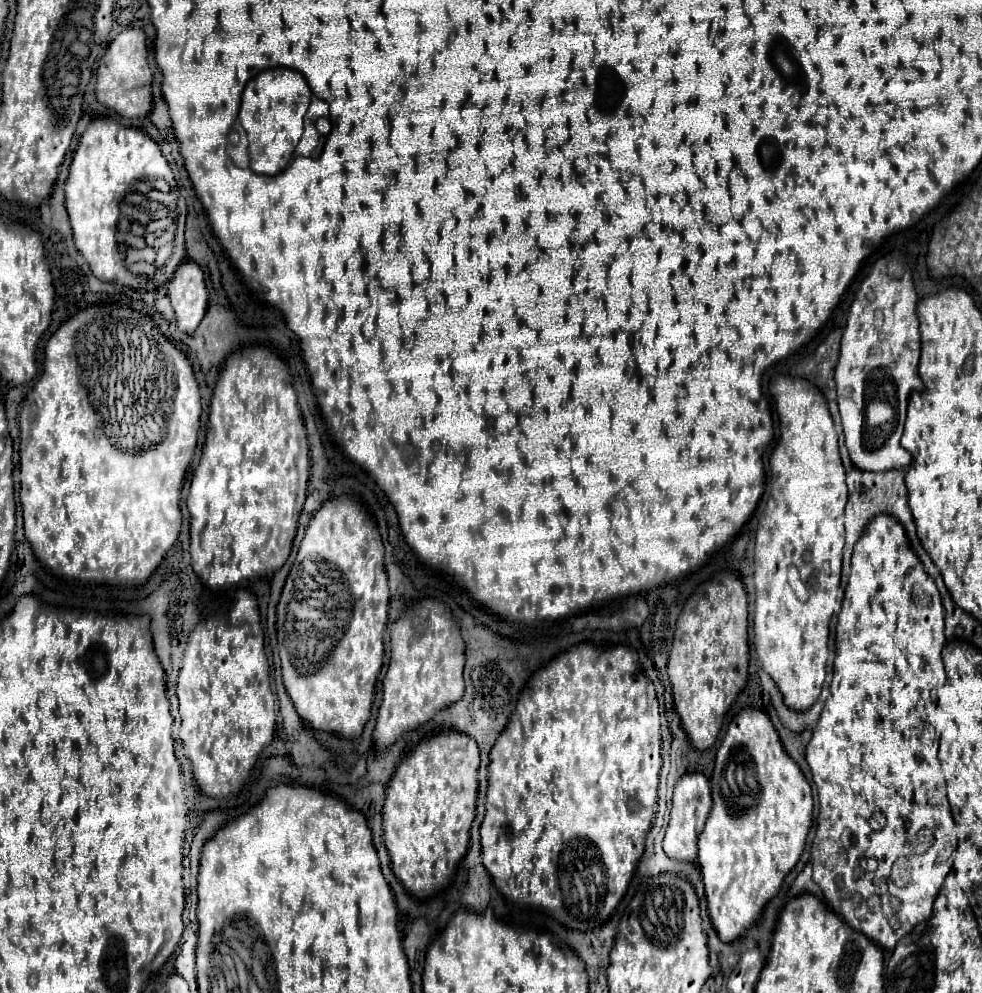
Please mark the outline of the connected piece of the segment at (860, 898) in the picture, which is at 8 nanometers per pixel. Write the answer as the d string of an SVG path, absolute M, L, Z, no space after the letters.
M877 514L875 518L869 520L865 526L859 542L853 548L853 558L851 558L851 574L849 574L849 584L845 588L845 598L841 604L841 614L837 622L837 636L835 636L835 662L833 662L833 680L829 686L829 696L825 702L825 708L821 712L821 718L817 722L817 728L807 744L805 760L811 768L813 782L817 786L819 794L819 826L813 838L813 880L821 886L821 892L825 900L833 906L837 914L843 916L843 920L863 932L867 938L875 940L879 946L893 950L897 940L903 938L905 934L911 932L913 926L927 922L931 918L931 908L933 900L939 894L945 876L951 870L951 856L957 848L957 826L949 810L949 800L947 800L947 788L945 788L945 778L939 768L939 746L937 753L937 742L939 742L939 730L943 730L943 722L939 720L939 714L934 724L927 720L927 716L933 714L935 700L937 698L937 686L945 680L945 668L943 668L943 646L945 646L945 634L943 634L943 604L937 588L929 588L929 574L925 572L923 564L919 562L917 554L911 550L911 544L907 542L907 534L895 518L889 514Z

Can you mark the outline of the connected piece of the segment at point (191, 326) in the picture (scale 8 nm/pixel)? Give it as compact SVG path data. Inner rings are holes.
M185 258L167 284L167 294L177 316L177 328L185 334L193 334L207 312L209 300L203 270Z

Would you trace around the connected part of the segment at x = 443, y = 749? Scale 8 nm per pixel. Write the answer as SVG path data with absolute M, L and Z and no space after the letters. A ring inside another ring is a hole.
M441 730L429 740L419 742L415 748L405 752L393 778L387 784L383 802L383 840L391 856L391 868L403 882L405 890L417 898L431 896L449 884L455 866L465 856L469 846L469 830L475 818L477 800L477 770L479 770L479 748L473 738L455 734L455 730Z

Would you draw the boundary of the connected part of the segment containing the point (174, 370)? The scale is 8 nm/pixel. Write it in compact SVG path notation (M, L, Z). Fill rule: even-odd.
M93 304L89 308L79 310L69 320L65 320L55 334L45 344L45 360L43 372L37 378L33 390L21 400L17 408L17 424L19 424L19 478L21 492L19 500L23 506L25 520L25 538L33 546L35 556L53 572L63 574L71 580L79 582L97 582L97 584L145 584L159 562L165 558L167 550L173 548L181 528L181 510L179 510L179 494L185 480L187 466L193 458L197 434L199 434L199 416L201 416L201 396L195 380L193 366L189 358L173 346L163 334L153 330L153 318L119 304Z

